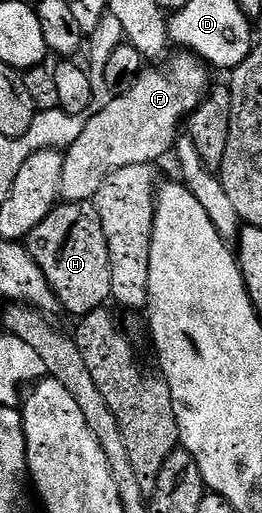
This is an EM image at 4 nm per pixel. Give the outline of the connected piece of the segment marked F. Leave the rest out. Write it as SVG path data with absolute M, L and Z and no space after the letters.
M178 52L178 55L170 62L166 71L143 69L130 86L125 87L99 114L90 114L88 124L84 132L80 132L80 140L72 144L64 154L64 176L60 176L61 197L66 202L89 202L94 193L100 188L100 184L112 172L120 168L128 168L132 164L144 164L149 166L157 163L157 158L162 158L166 153L175 149L180 137L178 125L185 123L189 115L205 98L208 87L211 85L211 71L205 62L196 54Z

